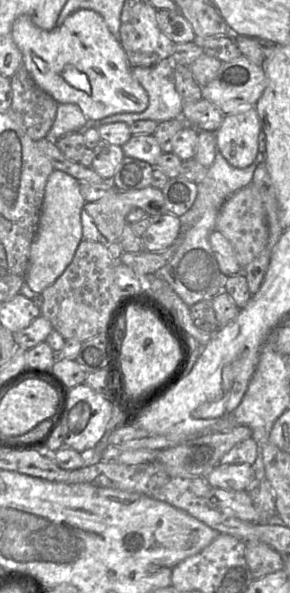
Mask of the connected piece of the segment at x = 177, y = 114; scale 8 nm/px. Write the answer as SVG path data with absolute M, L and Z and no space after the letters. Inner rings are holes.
M163 60L152 67L132 68L133 77L146 90L149 104L141 113L118 113L101 120L89 120L86 128L124 122L131 124L138 120L154 120L157 123L182 118L184 100L173 82L173 63Z

